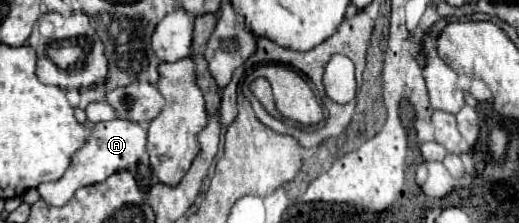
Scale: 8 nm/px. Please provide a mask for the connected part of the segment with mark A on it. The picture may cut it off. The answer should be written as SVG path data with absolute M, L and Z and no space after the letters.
M112 119L112 121L96 123L96 127L94 127L92 135L88 137L88 141L84 143L84 147L74 153L74 157L70 161L70 167L64 173L64 177L58 179L58 181L52 181L52 183L42 183L38 187L38 193L48 205L62 207L72 199L76 189L80 189L84 185L100 183L116 171L134 169L138 159L142 157L144 149L146 149L146 129L144 129L144 125L132 123L132 121L126 121L126 119Z

